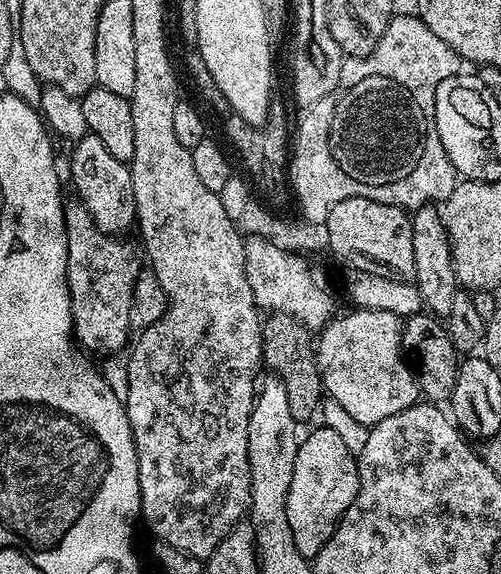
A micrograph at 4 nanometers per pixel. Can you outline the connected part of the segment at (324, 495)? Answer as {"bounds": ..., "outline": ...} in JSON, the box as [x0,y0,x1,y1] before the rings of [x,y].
{"bounds":[288,428,358,554],"outline":[[[334,428],[307,431],[296,454],[296,470],[288,490],[288,522],[303,554],[317,553],[342,515],[358,496],[358,462],[346,440]]]}

